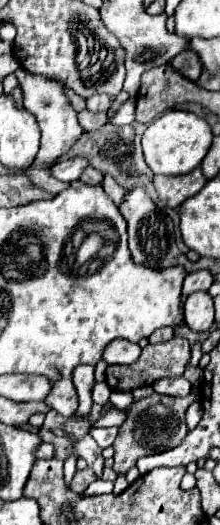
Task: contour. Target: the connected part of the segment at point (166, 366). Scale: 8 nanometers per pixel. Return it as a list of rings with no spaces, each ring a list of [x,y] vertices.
[[[174,336],[168,342],[148,344],[140,358],[130,366],[108,366],[106,382],[112,390],[130,392],[138,386],[150,386],[166,376],[182,376],[188,366],[190,344],[186,338]]]

